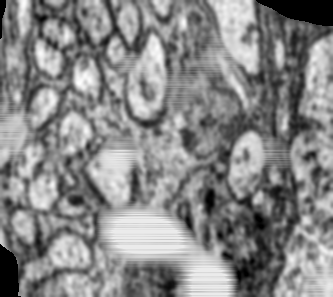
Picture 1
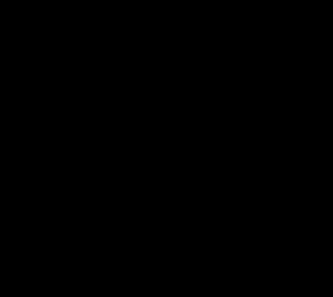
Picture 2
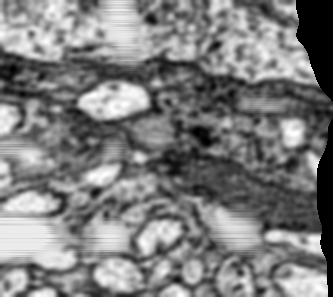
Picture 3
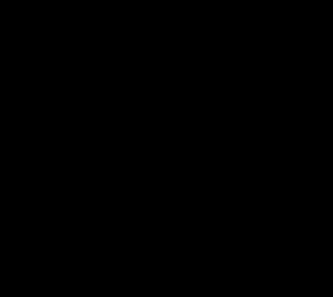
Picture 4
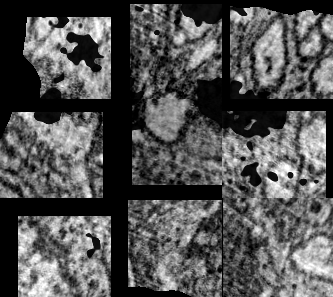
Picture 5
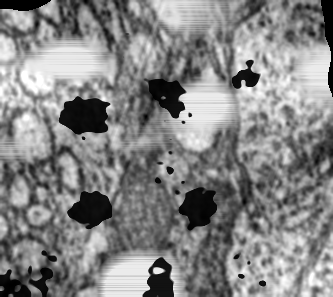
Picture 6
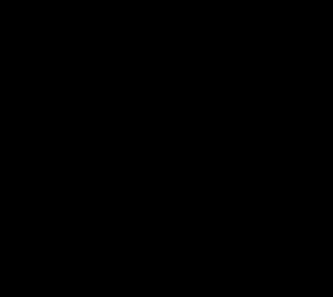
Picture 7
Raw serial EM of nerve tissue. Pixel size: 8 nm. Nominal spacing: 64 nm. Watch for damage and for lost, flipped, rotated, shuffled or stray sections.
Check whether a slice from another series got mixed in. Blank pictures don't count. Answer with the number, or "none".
none

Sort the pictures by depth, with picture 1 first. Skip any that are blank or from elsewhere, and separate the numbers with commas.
1, 5, 3, 6

